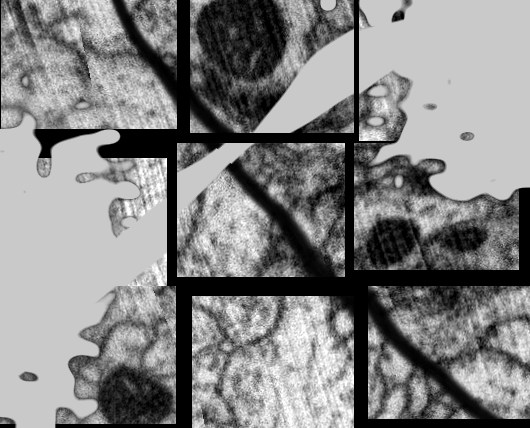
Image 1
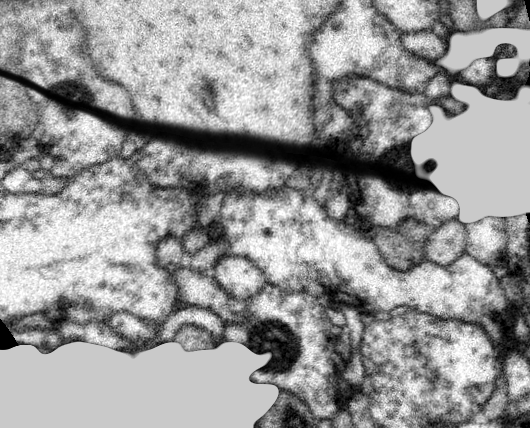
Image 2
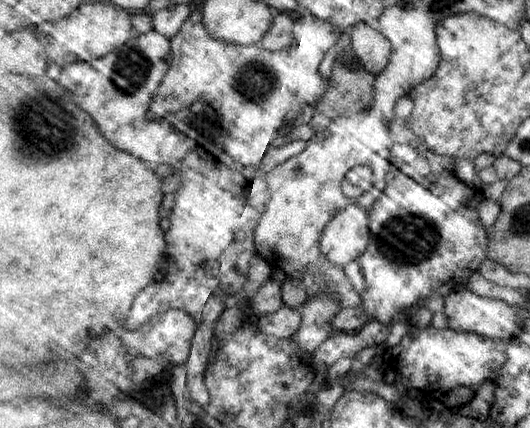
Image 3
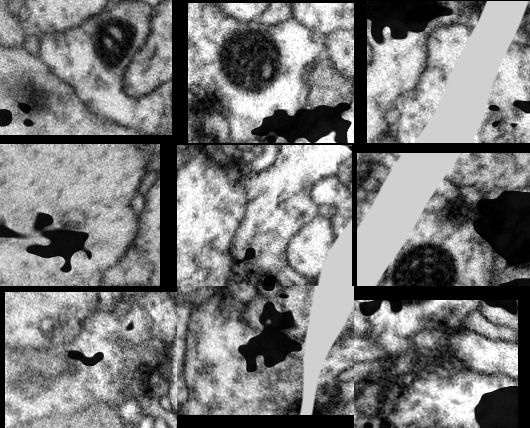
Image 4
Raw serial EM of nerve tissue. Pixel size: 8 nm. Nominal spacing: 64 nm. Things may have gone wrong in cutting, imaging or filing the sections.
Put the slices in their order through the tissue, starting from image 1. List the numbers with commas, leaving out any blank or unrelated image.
1, 2, 4, 3

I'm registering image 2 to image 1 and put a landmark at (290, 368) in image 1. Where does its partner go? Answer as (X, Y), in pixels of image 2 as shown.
(120, 222)

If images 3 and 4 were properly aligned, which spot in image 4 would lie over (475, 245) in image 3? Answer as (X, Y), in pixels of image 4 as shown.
(487, 276)

